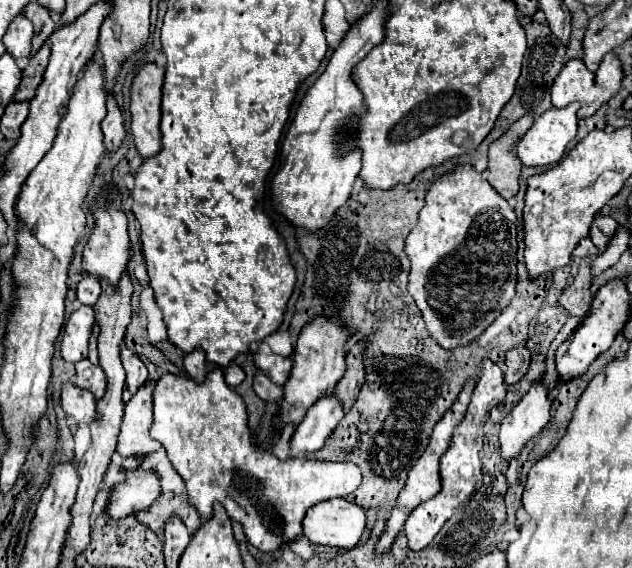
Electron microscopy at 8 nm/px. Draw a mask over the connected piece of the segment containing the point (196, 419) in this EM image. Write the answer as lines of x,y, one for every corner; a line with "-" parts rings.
220,368
208,372
202,384
176,374
160,376
154,386
154,424
150,434
162,442
168,452
168,460
184,478
188,498
200,512
200,518
206,520
206,516
210,516
212,502
222,502
228,516
244,526
248,542
262,552
278,552
282,544
300,536
302,516
312,504
352,494
360,486
362,478
358,468
350,462
318,462
306,458
278,460
270,452
258,452
250,440
244,400
224,382

